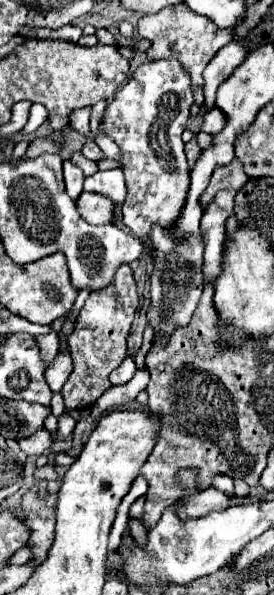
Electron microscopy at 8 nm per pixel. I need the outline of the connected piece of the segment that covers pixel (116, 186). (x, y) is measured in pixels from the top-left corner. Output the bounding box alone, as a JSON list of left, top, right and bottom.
[85,170,125,204]

